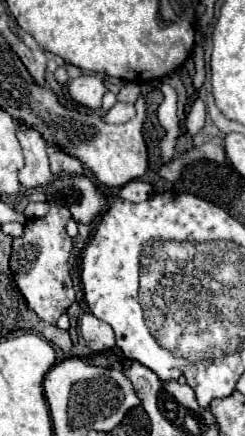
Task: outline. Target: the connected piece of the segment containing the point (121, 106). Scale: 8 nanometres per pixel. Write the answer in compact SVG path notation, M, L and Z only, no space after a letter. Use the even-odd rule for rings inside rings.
M115 103L115 107L105 115L107 123L127 123L135 117L135 105L131 103Z

